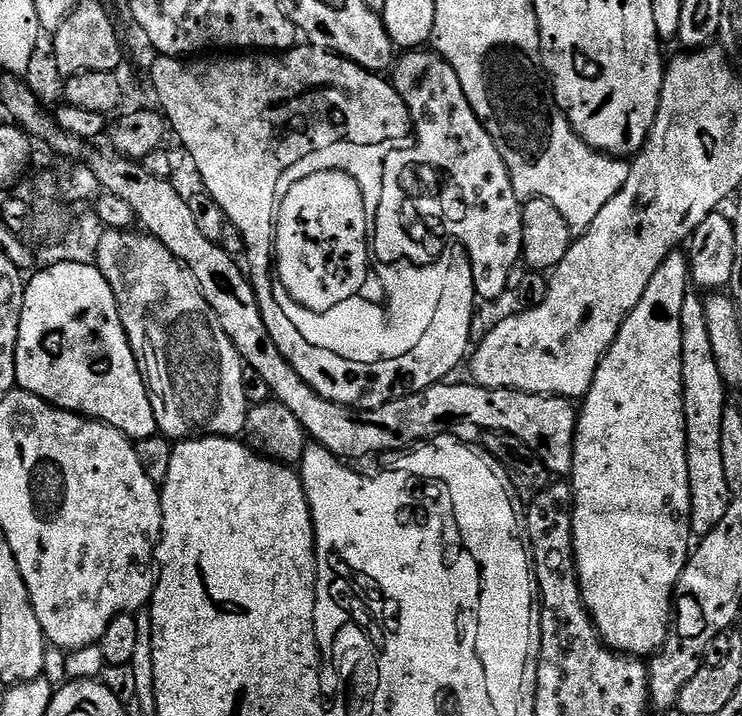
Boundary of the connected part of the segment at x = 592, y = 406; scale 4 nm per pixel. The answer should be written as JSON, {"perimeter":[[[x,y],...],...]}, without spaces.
{"perimeter":[[[677,250],[664,259],[662,266],[654,270],[654,278],[646,286],[646,294],[634,306],[632,313],[618,330],[608,353],[602,358],[594,374],[594,382],[588,395],[583,397],[576,422],[576,441],[570,483],[572,485],[572,549],[576,555],[576,576],[580,580],[580,593],[588,607],[593,624],[601,640],[614,652],[633,658],[648,658],[660,651],[668,640],[668,630],[674,615],[676,583],[690,555],[690,478],[686,454],[686,422],[684,421],[684,379],[682,378],[682,306],[690,291],[690,260],[683,251]]]}

